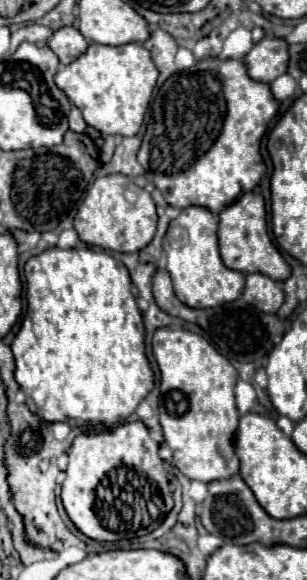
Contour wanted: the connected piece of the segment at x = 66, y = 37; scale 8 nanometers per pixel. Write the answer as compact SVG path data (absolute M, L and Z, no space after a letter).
M70 25L70 27L58 29L48 41L48 47L58 55L60 63L68 65L76 61L82 53L86 53L88 41L84 39L84 35L78 31L76 25Z

